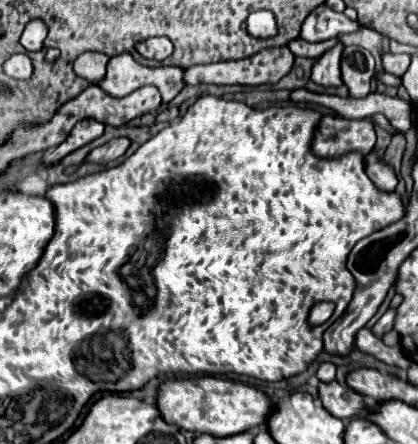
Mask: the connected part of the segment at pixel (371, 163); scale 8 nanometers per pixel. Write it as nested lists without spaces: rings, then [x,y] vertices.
[[[374,150],[366,156],[366,174],[376,184],[376,188],[380,188],[384,192],[392,192],[398,184],[394,168],[390,164],[386,164],[384,160],[380,160]]]

